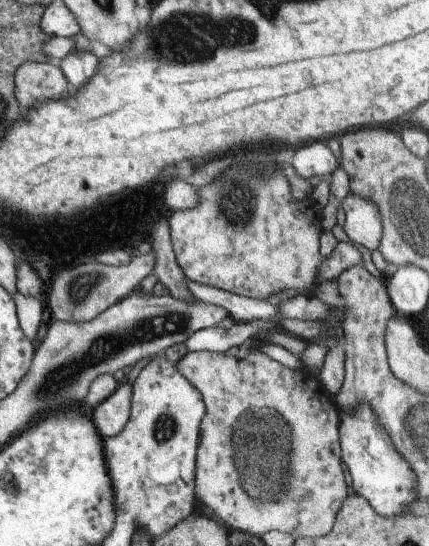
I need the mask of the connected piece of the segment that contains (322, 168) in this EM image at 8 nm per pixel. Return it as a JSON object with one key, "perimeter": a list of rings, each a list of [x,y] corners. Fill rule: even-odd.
{"perimeter":[[[311,142],[307,146],[300,146],[294,152],[291,166],[304,179],[311,176],[325,177],[335,170],[335,158],[325,142]]]}

